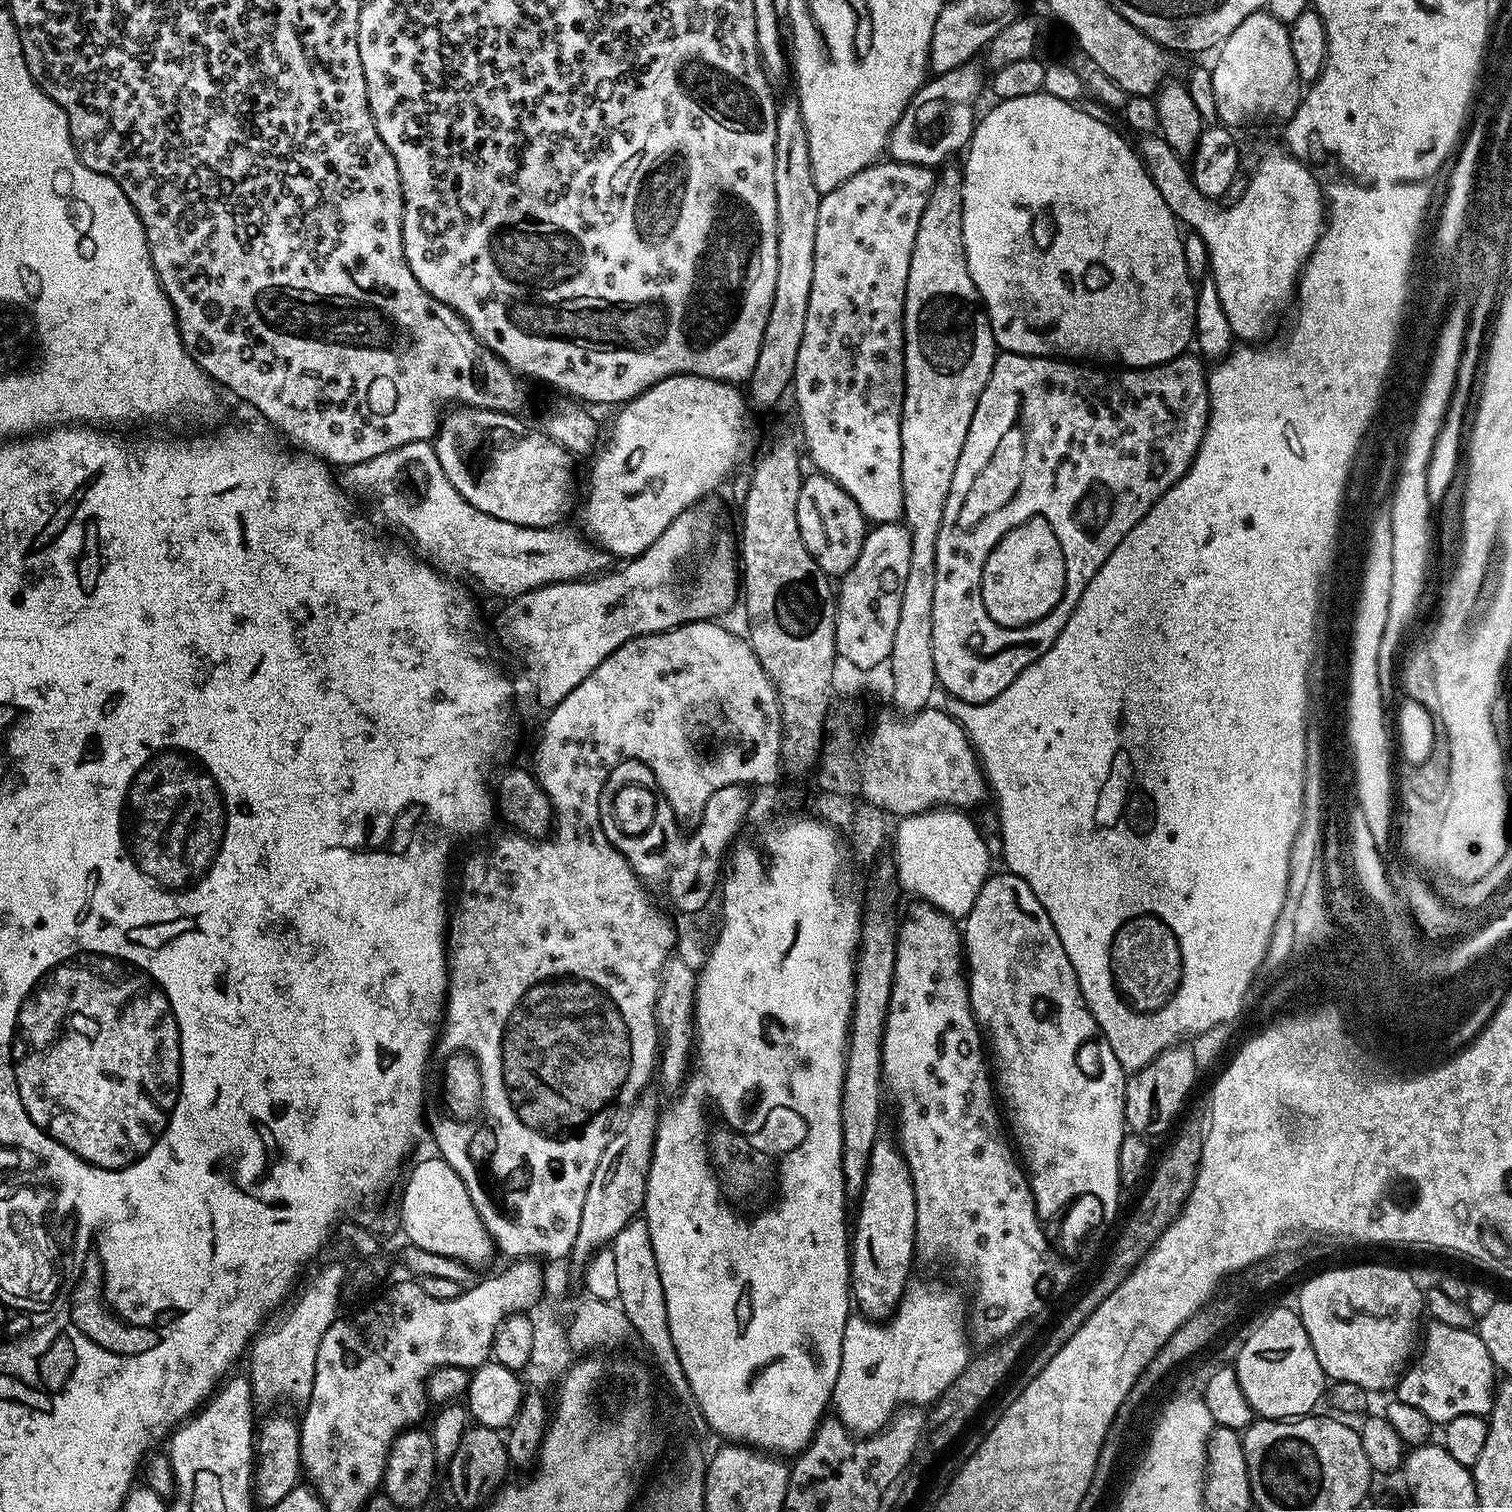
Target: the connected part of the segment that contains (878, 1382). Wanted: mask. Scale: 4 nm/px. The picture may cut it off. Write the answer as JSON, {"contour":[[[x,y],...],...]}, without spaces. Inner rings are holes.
{"contour":[[[924,1284],[905,1287],[903,1296],[889,1319],[883,1322],[865,1319],[860,1314],[849,1315],[842,1334],[842,1360],[834,1382],[831,1407],[836,1407],[835,1419],[849,1433],[870,1436],[879,1432],[901,1406],[928,1406],[962,1374],[968,1365],[969,1337],[966,1335],[966,1304],[954,1292],[935,1292]]]}

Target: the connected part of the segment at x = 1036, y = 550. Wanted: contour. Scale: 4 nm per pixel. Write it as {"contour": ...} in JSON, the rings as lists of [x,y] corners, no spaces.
{"contour":[[[1032,520],[1014,530],[1004,530],[998,542],[984,554],[984,584],[978,584],[980,606],[994,616],[994,626],[1004,632],[1024,632],[1048,620],[1064,602],[1068,590],[1066,552],[1060,552],[1044,520]]]}

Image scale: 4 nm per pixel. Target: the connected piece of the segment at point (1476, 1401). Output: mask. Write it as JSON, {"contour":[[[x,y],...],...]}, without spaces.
{"contour":[[[1435,1322],[1429,1325],[1423,1333],[1418,1355],[1394,1389],[1395,1399],[1406,1406],[1418,1406],[1418,1410],[1422,1410],[1422,1414],[1426,1414],[1426,1418],[1430,1418],[1436,1426],[1449,1424],[1462,1414],[1487,1417],[1492,1411],[1492,1397],[1496,1394],[1498,1369],[1490,1358],[1490,1350],[1486,1350],[1486,1342],[1482,1342],[1482,1338],[1472,1328],[1455,1328]]]}

